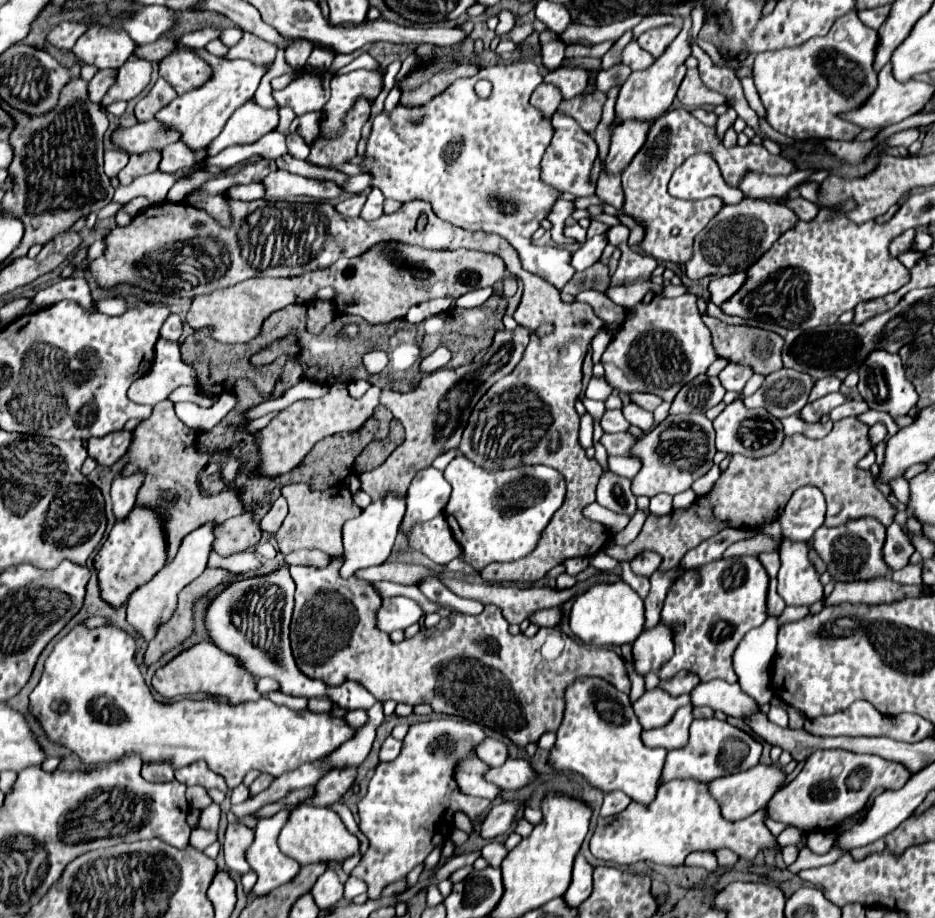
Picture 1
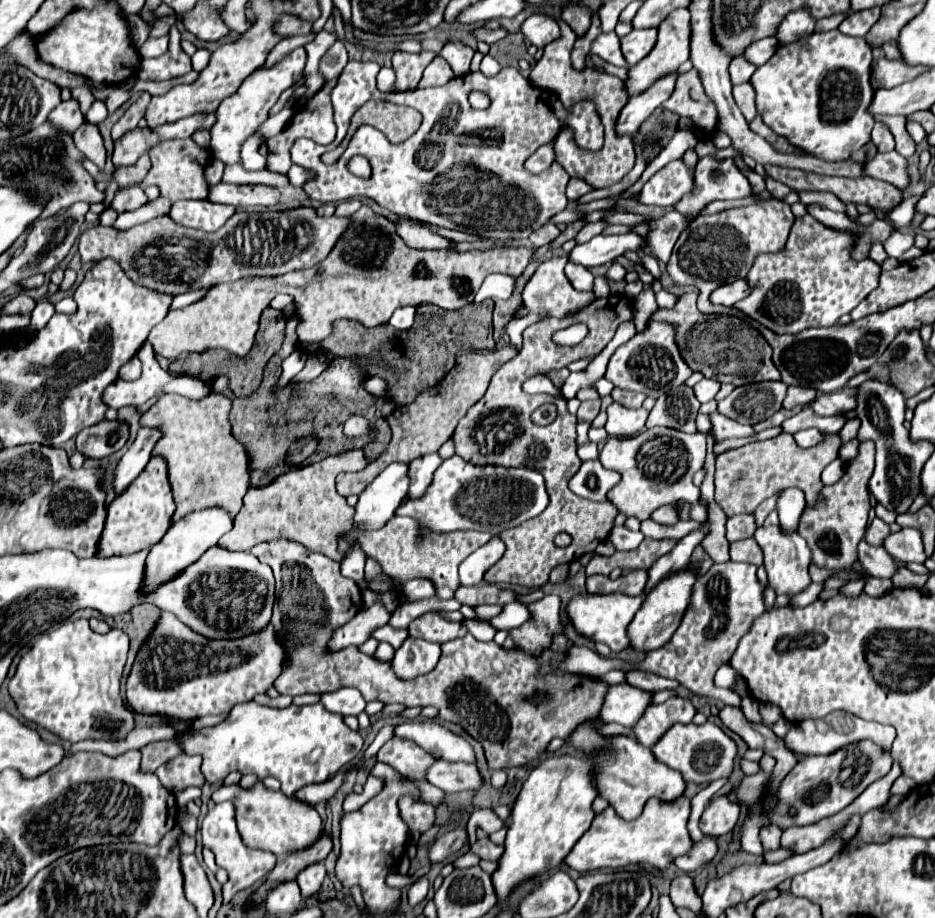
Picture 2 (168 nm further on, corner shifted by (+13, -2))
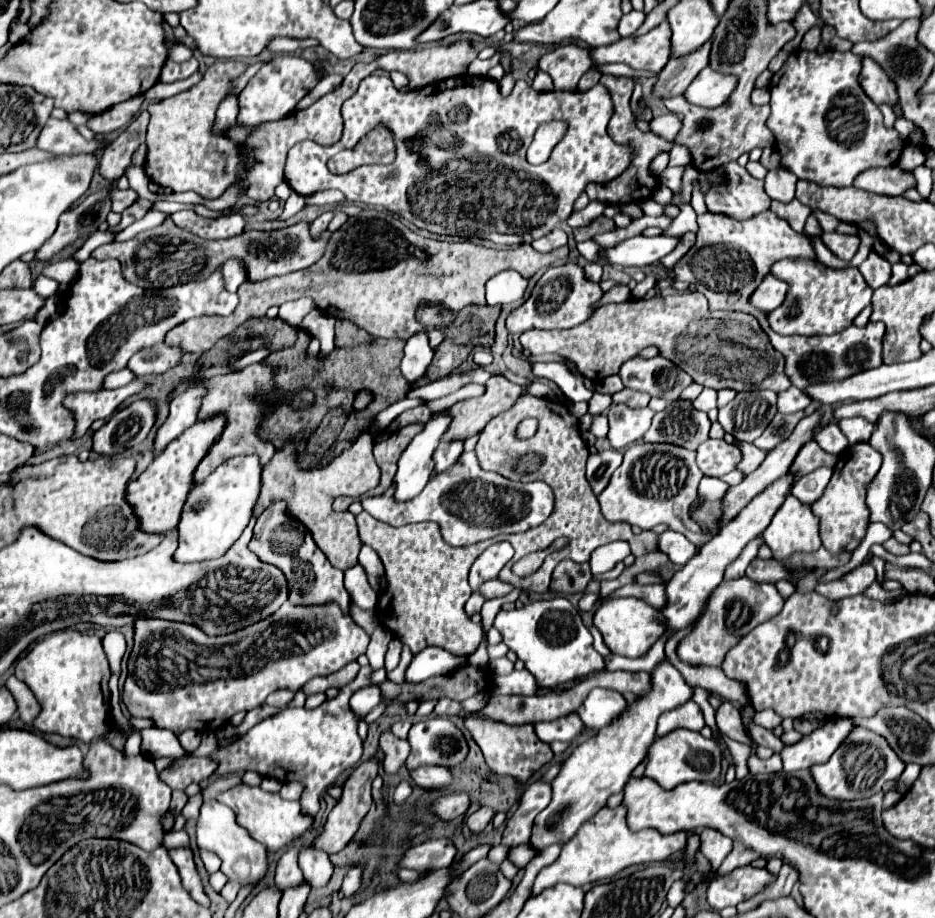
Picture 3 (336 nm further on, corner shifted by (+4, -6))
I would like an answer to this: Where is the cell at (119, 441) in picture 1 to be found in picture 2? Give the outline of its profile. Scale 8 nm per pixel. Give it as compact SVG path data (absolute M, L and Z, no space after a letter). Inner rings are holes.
M102 420L76 436L76 448L86 458L104 458L118 452L128 440L128 424L122 420Z

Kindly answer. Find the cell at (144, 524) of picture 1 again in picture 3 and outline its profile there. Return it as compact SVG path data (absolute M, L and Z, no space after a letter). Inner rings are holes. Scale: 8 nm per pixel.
M223 416L211 418L209 422L195 422L175 442L171 442L137 480L129 482L127 504L133 508L133 514L139 522L141 532L167 536L169 532L173 532L177 528L177 524L181 520L183 504L185 504L187 494L193 484L193 478L191 478L193 470L197 468L201 458L207 454L213 440L217 440L223 426L225 426Z

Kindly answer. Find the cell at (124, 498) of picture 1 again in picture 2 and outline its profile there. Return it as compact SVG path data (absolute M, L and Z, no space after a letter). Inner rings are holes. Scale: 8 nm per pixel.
M140 428L136 440L132 442L132 446L128 448L128 452L122 456L122 460L118 462L116 468L116 478L114 478L114 490L116 494L120 494L122 490L128 488L128 484L138 478L138 474L146 468L150 454L158 442L158 438L162 438L162 432L158 428Z

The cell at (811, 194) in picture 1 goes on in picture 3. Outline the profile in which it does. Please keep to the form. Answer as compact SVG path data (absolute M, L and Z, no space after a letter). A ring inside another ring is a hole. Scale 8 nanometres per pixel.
M823 232L821 240L827 244L829 250L833 250L841 260L851 260L859 248L859 236L851 234L839 234L839 232Z

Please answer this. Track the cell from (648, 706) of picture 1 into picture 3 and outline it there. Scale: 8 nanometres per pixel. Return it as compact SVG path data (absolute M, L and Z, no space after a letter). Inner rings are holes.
M595 688L585 698L577 714L589 728L599 730L599 728L609 726L621 714L625 714L627 708L629 708L629 702L619 692L611 688Z

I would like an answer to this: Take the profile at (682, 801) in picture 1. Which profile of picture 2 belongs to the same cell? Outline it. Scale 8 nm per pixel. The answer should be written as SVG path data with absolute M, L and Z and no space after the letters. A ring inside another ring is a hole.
M686 796L678 798L676 802L650 800L644 812L634 822L618 818L614 808L608 806L594 816L590 830L574 844L574 850L570 850L568 858L564 858L564 864L582 874L602 868L622 868L638 862L648 862L656 868L668 868L676 856L686 854L692 848L692 840L686 832L688 814L690 800Z

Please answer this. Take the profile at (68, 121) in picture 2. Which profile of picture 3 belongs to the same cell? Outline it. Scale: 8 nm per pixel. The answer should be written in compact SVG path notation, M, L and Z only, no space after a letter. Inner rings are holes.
M49 118L47 126L41 130L39 138L37 138L37 148L53 152L53 154L87 154L93 152L95 148L101 147L108 140L87 142L83 140L83 136L79 134L77 126L71 124L67 118L57 120L57 118Z

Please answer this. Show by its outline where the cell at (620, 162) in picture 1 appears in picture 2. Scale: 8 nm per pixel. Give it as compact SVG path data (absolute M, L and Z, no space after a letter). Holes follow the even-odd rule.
M678 72L674 74L666 74L666 78L658 78L658 82L654 82L654 86L650 86L650 90L644 90L642 94L630 96L628 104L622 108L620 118L616 122L616 132L618 134L634 134L640 124L658 108L662 106L664 100L670 98L674 84L676 84Z

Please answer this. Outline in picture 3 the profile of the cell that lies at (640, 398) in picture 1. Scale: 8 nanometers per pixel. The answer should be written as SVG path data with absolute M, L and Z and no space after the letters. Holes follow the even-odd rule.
M623 388L621 392L613 394L613 402L615 402L615 404L623 402L623 404L627 404L627 406L631 406L631 408L645 408L645 406L649 404L649 400L651 400L649 394L645 394L645 392L635 392L635 390L629 390L629 388Z

